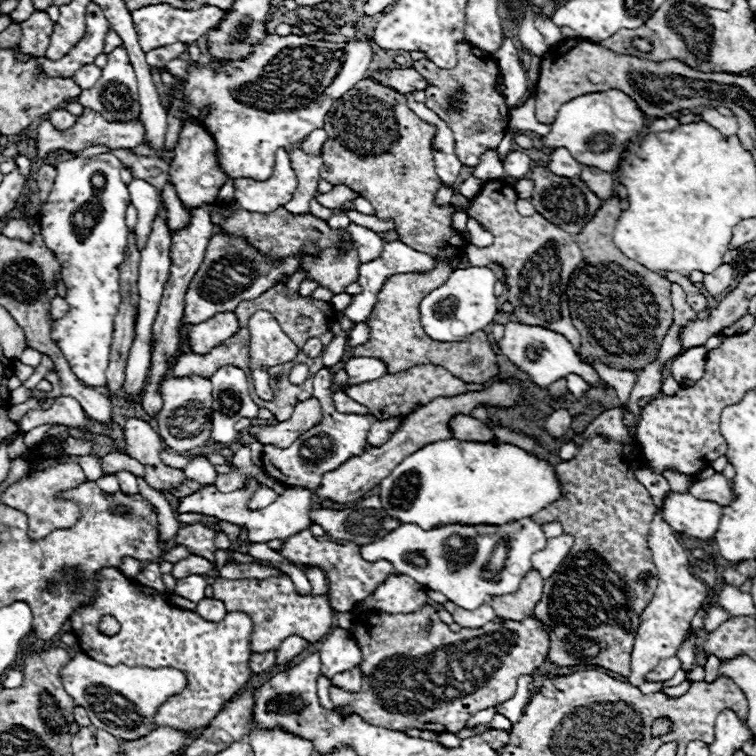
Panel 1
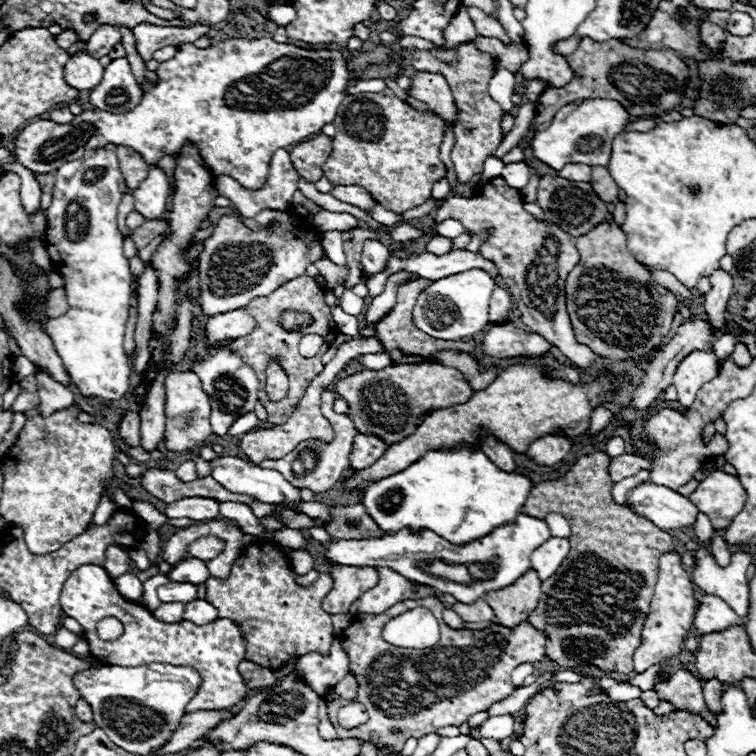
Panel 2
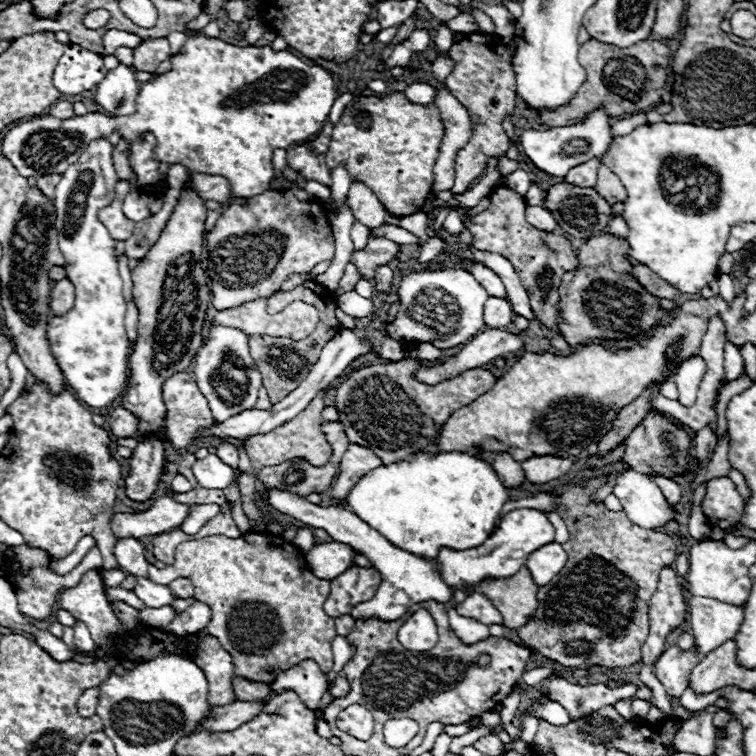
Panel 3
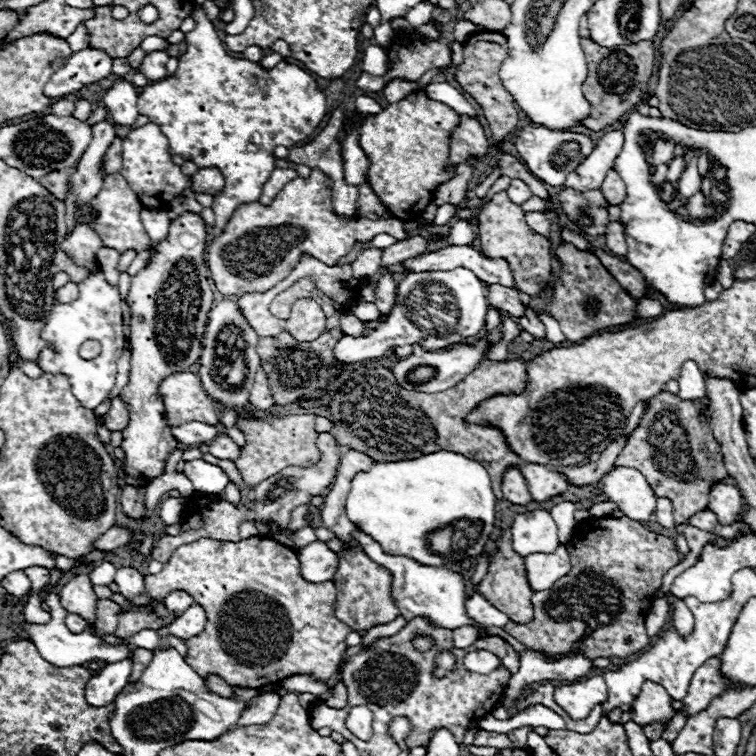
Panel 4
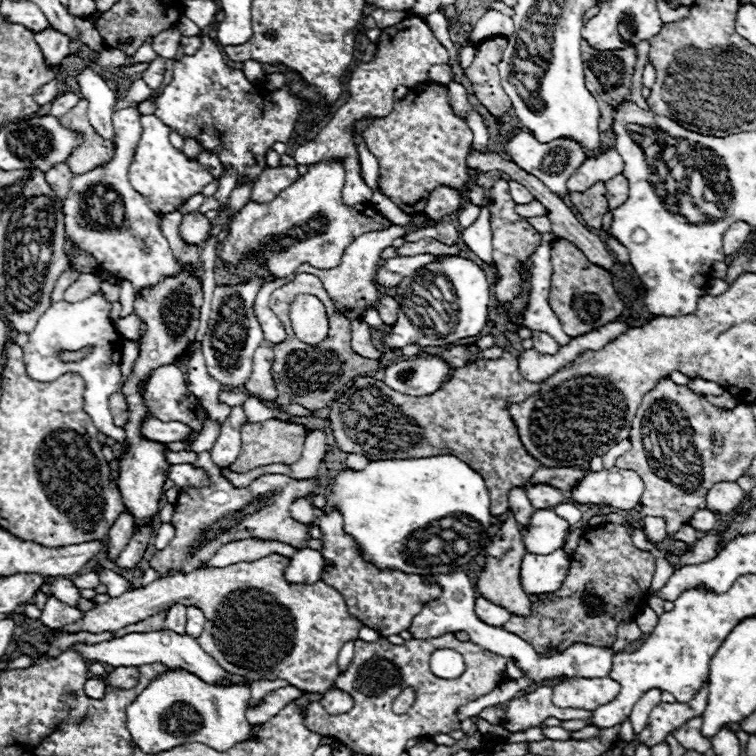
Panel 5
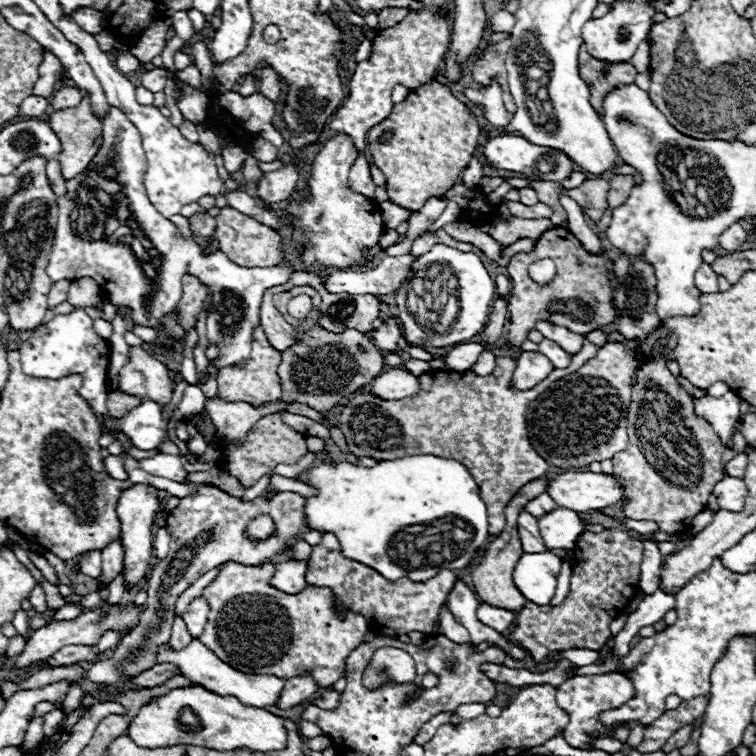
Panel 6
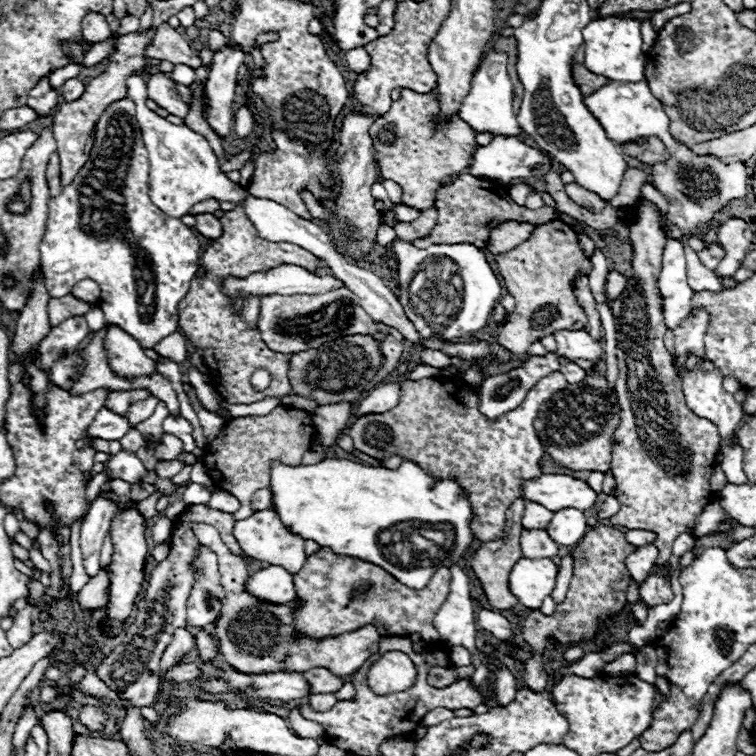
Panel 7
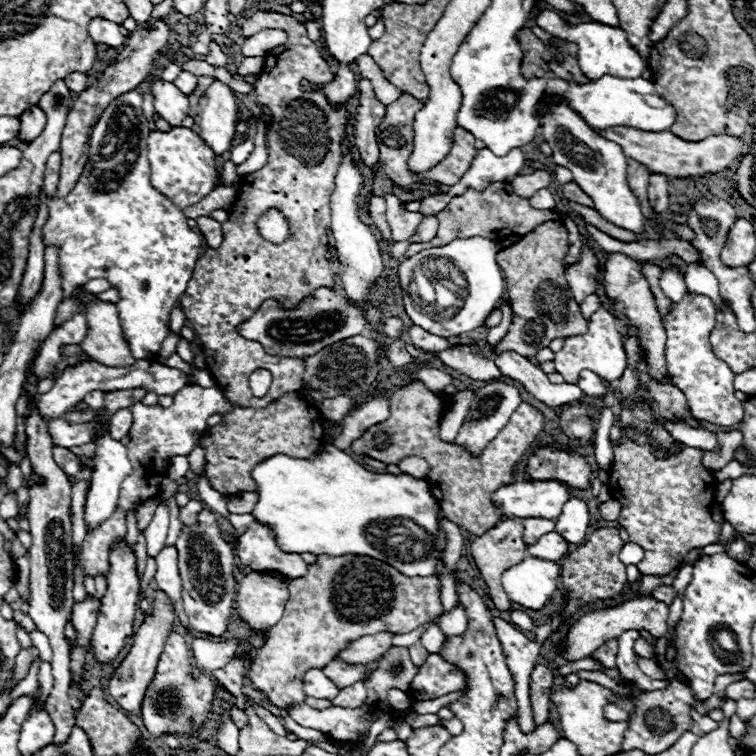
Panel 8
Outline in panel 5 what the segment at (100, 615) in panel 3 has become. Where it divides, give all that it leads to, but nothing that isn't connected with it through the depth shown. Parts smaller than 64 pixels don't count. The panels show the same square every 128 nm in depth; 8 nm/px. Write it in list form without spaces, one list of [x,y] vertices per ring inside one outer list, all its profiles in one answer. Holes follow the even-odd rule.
[[[60,578],[60,580],[56,580],[56,582],[50,584],[50,590],[52,590],[52,594],[54,594],[60,602],[64,602],[64,604],[68,604],[68,606],[72,606],[72,608],[76,608],[76,606],[78,606],[78,600],[82,598],[82,596],[80,596],[80,588],[76,588],[72,580]]]

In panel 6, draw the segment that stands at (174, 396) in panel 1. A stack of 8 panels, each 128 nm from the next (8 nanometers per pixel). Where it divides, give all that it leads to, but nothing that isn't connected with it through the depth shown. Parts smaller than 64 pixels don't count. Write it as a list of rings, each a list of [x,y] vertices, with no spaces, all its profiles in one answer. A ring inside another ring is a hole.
[[[140,346],[130,348],[130,360],[118,374],[120,390],[140,400],[152,400],[162,408],[172,400],[174,384],[168,366],[154,360]],[[186,424],[186,430],[188,430],[188,434],[190,434],[190,440],[188,440],[188,450],[190,450],[190,452],[194,452],[196,456],[204,454],[204,450],[208,448],[208,444],[204,442],[202,434],[200,434],[200,432],[198,432],[192,424]]]

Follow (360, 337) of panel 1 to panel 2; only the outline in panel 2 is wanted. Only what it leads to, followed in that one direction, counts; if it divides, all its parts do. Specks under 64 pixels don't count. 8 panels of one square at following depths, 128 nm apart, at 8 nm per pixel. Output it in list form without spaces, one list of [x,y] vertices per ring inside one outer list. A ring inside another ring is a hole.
[[[399,272],[398,274],[392,275],[387,283],[384,290],[384,294],[380,294],[378,298],[374,298],[370,304],[368,304],[368,314],[364,316],[362,320],[362,328],[366,328],[372,320],[380,320],[392,306],[394,306],[396,301],[396,287],[397,285],[404,280],[407,280],[411,277],[411,274],[408,272]]]

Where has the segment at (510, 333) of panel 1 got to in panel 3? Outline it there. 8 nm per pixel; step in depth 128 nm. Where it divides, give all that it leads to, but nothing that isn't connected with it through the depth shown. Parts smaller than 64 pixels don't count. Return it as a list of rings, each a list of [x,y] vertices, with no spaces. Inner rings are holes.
[[[490,328],[486,332],[480,332],[474,340],[470,340],[460,354],[446,358],[444,362],[426,362],[426,366],[418,372],[418,378],[422,382],[428,384],[436,384],[442,378],[450,378],[456,376],[464,370],[488,364],[490,360],[504,356],[508,352],[516,352],[524,346],[524,338],[498,330],[498,328]]]

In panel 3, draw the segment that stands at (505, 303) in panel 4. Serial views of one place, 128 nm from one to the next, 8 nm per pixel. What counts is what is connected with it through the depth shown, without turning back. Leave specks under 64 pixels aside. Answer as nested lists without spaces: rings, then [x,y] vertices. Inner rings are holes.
[[[458,260],[454,270],[470,272],[486,288],[486,292],[490,296],[498,296],[498,298],[506,296],[506,288],[504,288],[502,280],[490,268],[486,268],[482,262],[476,262],[476,260]]]

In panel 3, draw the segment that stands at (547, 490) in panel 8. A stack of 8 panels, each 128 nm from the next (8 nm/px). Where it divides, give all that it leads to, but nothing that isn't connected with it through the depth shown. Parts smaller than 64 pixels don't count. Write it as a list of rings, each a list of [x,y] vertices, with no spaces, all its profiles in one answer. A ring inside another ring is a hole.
[[[634,470],[624,472],[624,474],[618,478],[616,486],[614,486],[614,494],[620,498],[620,502],[622,502],[622,506],[624,506],[624,512],[628,514],[628,518],[630,518],[634,524],[642,526],[642,528],[656,530],[656,528],[660,528],[660,526],[664,526],[664,524],[668,524],[668,522],[672,522],[672,520],[676,518],[676,508],[668,504],[668,500],[664,498],[662,490],[660,490],[650,478],[646,478],[646,476],[640,474],[640,472],[634,472]]]

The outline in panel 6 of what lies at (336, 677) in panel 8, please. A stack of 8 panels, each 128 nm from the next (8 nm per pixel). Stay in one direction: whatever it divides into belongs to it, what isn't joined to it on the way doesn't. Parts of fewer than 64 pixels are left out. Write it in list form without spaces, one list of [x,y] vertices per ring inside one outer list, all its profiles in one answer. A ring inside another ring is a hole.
[[[308,676],[290,678],[290,680],[286,680],[286,686],[282,688],[280,698],[276,700],[276,708],[286,710],[286,708],[292,708],[292,706],[296,706],[300,702],[306,702],[306,700],[312,698],[312,694],[316,690],[318,690],[318,686]]]

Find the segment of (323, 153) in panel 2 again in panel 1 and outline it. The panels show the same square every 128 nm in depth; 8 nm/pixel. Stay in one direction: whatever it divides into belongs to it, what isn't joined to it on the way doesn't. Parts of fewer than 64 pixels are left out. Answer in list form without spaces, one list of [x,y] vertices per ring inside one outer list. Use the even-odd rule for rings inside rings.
[[[296,148],[290,152],[290,164],[298,178],[298,186],[296,186],[290,202],[286,204],[286,210],[292,214],[306,214],[310,200],[314,200],[314,196],[316,196],[316,186],[320,180],[318,172],[322,166],[322,158],[308,156],[300,148]]]

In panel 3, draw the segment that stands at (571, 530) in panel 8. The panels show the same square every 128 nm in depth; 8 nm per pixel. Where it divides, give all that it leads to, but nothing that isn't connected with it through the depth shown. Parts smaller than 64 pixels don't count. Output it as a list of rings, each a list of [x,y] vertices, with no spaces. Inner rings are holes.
[[[520,508],[520,510],[508,512],[502,518],[500,526],[490,534],[490,538],[482,546],[464,550],[464,552],[458,552],[452,548],[440,548],[438,558],[434,558],[434,562],[442,564],[440,578],[450,588],[456,588],[456,590],[460,590],[462,586],[476,588],[480,586],[480,582],[488,578],[510,578],[522,566],[526,566],[526,558],[534,550],[542,548],[548,542],[554,542],[554,526],[546,518],[546,514],[530,508]]]

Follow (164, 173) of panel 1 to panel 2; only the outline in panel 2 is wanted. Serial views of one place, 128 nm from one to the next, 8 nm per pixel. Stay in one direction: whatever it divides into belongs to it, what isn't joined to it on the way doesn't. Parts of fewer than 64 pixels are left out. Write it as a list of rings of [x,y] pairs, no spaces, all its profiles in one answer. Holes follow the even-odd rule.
[[[116,146],[118,164],[122,166],[122,176],[126,178],[126,186],[134,190],[150,172],[150,164],[132,148],[128,146]]]

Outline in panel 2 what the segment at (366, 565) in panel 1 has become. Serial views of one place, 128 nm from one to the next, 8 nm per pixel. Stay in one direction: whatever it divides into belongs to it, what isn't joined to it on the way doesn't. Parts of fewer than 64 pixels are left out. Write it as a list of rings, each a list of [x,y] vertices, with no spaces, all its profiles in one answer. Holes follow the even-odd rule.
[[[292,528],[280,530],[274,540],[276,540],[280,546],[288,546],[288,548],[292,548],[292,550],[307,550],[307,541],[300,530]],[[334,564],[329,573],[334,578],[334,586],[322,602],[328,614],[346,614],[354,600],[378,584],[378,572],[366,566]]]

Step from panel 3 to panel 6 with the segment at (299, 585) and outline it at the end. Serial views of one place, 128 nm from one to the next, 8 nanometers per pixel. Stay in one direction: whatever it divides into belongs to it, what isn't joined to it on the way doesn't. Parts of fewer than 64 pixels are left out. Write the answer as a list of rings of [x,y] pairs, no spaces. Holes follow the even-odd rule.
[[[272,562],[258,566],[226,564],[202,590],[210,614],[198,640],[240,672],[270,674],[284,680],[312,676],[320,688],[330,688],[342,676],[348,654],[364,642],[366,618],[354,612],[340,616],[330,588],[306,586],[298,594],[280,592],[270,584],[274,570]],[[134,602],[128,604],[126,608],[120,608],[120,604],[116,606],[108,606],[108,604],[102,604],[100,608],[96,610],[86,610],[82,612],[78,618],[74,620],[58,620],[58,622],[50,622],[48,626],[32,632],[32,636],[28,638],[24,650],[14,656],[12,660],[6,662],[6,666],[16,666],[16,668],[26,668],[26,666],[32,666],[36,664],[38,660],[46,660],[48,656],[52,656],[54,652],[58,652],[62,646],[70,646],[70,644],[96,644],[96,640],[102,638],[104,632],[108,630],[126,630],[126,628],[134,628],[140,620],[140,614],[144,612],[146,604],[142,606],[136,606]]]

